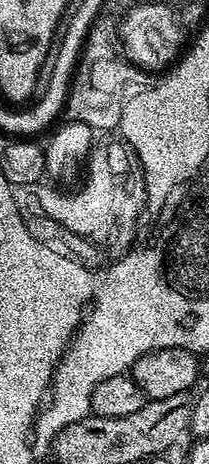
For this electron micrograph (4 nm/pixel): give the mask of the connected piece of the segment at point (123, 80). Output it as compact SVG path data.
M97 16L84 41L80 60L68 90L65 118L84 123L98 133L111 132L108 130L115 130L119 126L126 101L131 99L136 91L147 90L151 83L149 74L129 62L123 55L120 48L119 19L115 16Z

